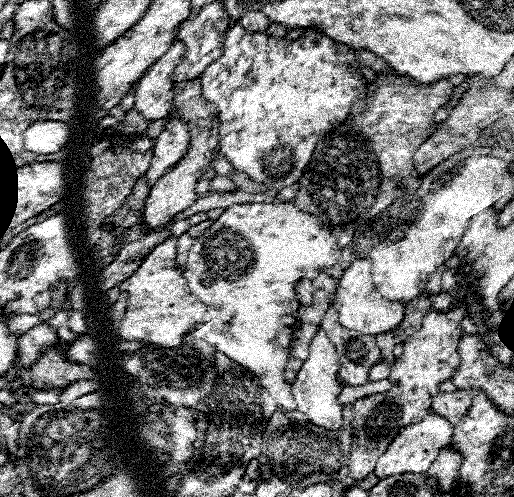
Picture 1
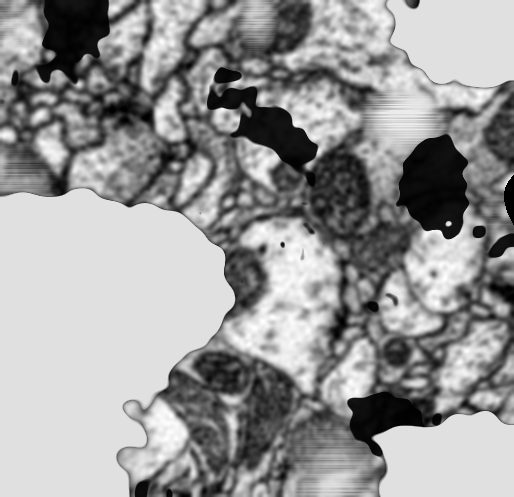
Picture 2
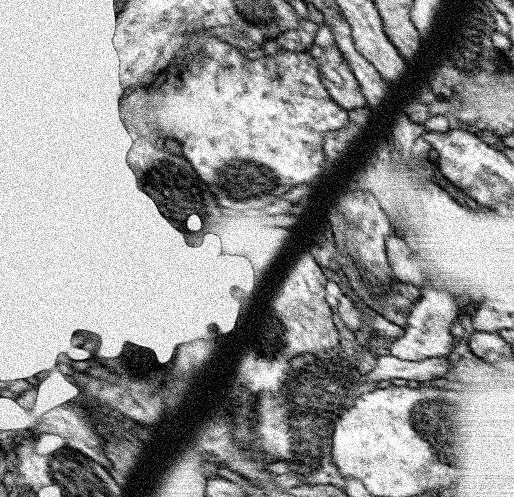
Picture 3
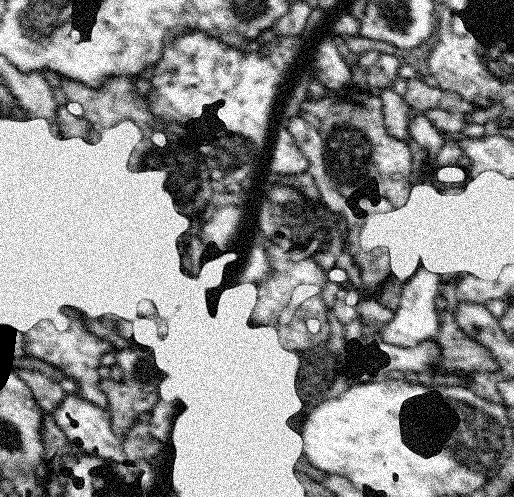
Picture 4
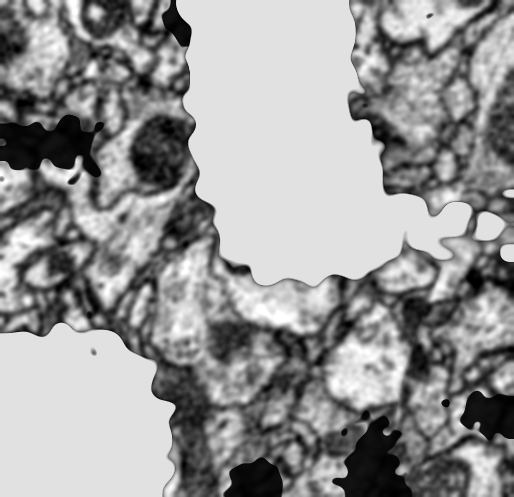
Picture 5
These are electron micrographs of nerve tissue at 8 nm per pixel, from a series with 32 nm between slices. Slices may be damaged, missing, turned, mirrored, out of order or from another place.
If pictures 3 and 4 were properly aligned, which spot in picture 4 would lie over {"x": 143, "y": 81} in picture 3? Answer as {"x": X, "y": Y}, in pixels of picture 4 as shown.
{"x": 129, "y": 73}

